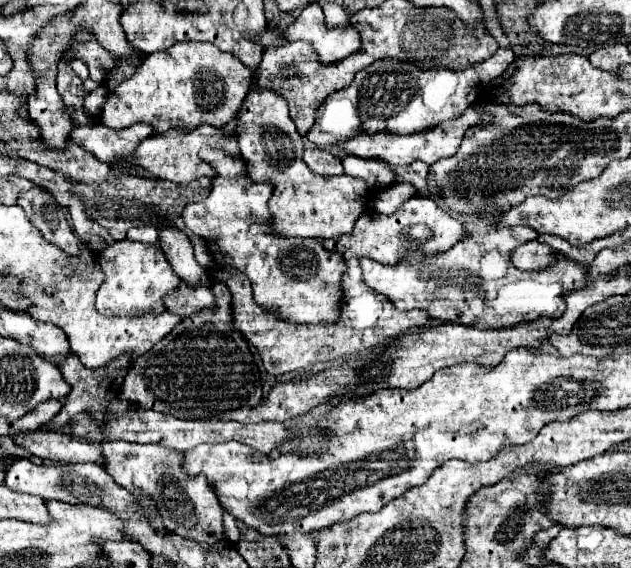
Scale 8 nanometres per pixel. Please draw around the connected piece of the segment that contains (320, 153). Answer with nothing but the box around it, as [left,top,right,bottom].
[304,147,342,175]

